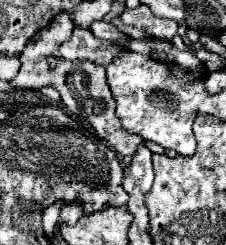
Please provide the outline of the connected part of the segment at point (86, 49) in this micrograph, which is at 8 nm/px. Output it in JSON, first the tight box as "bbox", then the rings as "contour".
{"bbox":[58,26,128,66],"contour":[[[74,26],[72,38],[62,42],[58,50],[60,50],[60,56],[66,60],[92,60],[102,66],[112,62],[116,54],[128,52],[122,44],[100,40],[90,32],[90,28],[82,28],[82,26]]]}

